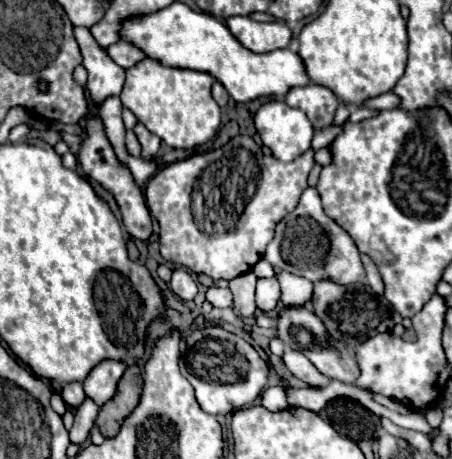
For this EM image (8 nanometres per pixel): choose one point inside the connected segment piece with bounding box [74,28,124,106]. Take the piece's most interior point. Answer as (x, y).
(105, 78)

